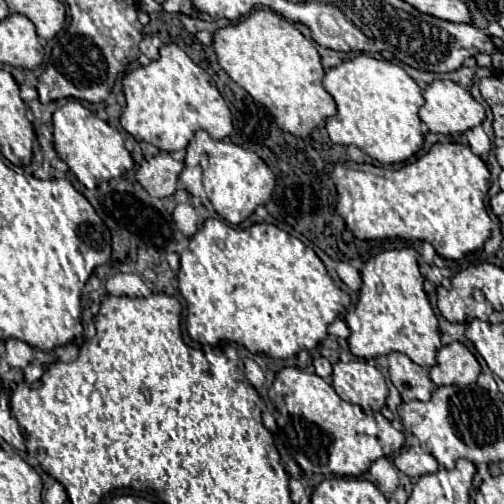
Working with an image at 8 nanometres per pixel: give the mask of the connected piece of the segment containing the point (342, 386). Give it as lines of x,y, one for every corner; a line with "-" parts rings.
338,360
332,372
332,386
342,400
358,404
364,412
378,412
386,404
388,388
384,376
364,360

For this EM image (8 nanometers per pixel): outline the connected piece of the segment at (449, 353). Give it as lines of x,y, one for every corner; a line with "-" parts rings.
460,342
442,346
436,352
436,364
430,368
430,378
436,386
444,386
444,384
468,386
476,382
478,374
480,374
478,360

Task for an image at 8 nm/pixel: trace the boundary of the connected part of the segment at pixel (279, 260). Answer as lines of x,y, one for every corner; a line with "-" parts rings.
208,218
188,248
180,254
178,288
188,306
186,328
194,342
216,345
235,342
252,354
268,358
288,358
300,350
312,350
328,336
328,326
350,304
346,292
334,286
322,260
316,252
304,246
298,238
276,228
274,224
252,224
246,230
234,230
224,220

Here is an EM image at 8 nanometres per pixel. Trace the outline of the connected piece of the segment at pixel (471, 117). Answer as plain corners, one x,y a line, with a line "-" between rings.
434,80
424,90
420,120
430,132
450,136
482,124
484,108
460,84
452,80

